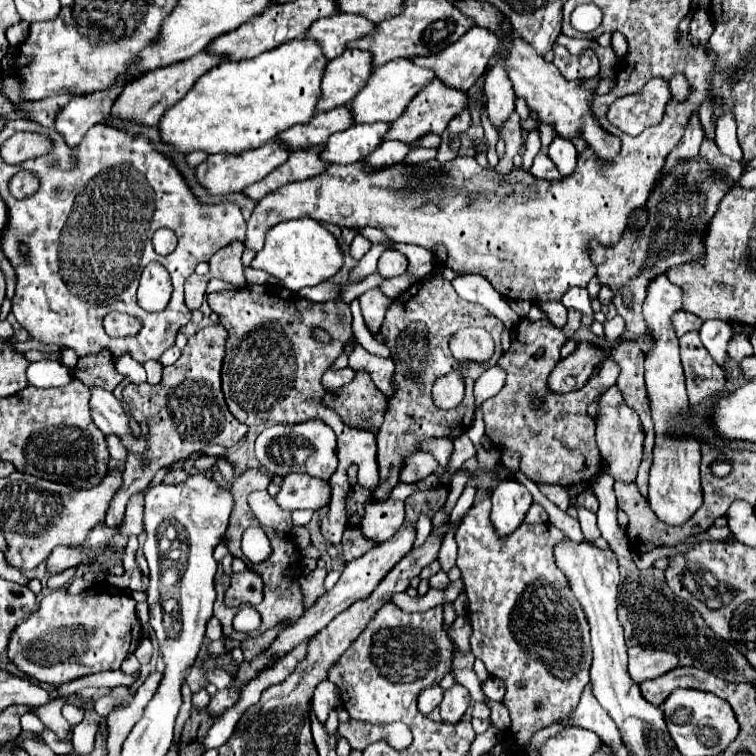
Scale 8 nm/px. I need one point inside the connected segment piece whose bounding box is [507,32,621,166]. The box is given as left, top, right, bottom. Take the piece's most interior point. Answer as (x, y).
(566, 104)

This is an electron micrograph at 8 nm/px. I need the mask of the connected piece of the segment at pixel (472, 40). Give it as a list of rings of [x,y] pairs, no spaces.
[[[473,26],[465,36],[461,36],[457,42],[453,42],[453,46],[447,46],[445,50],[441,50],[441,54],[433,54],[429,58],[415,58],[413,62],[417,66],[435,70],[437,78],[443,80],[447,86],[469,90],[483,76],[483,72],[487,70],[489,60],[495,56],[497,48],[499,48],[499,36],[495,32],[491,32],[489,28],[483,28],[483,26]]]

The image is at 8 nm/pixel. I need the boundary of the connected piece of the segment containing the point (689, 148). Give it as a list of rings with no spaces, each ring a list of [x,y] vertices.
[[[695,112],[695,114],[693,114],[693,122],[689,122],[681,144],[667,156],[667,162],[665,162],[663,172],[669,174],[679,160],[687,160],[687,158],[693,158],[695,154],[699,154],[701,142],[703,142],[703,130],[701,130],[701,126],[699,126],[699,118],[697,118],[697,112]]]

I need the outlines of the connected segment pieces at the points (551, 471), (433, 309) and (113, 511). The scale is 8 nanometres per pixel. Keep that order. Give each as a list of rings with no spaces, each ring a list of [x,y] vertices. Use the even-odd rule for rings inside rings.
[[[521,318],[521,322],[511,330],[509,350],[503,352],[497,362],[497,366],[507,372],[505,386],[497,396],[481,404],[485,434],[489,440],[495,446],[519,452],[519,468],[535,484],[571,486],[577,482],[589,482],[589,478],[593,478],[591,474],[601,474],[603,470],[601,452],[595,444],[593,418],[587,414],[587,406],[617,382],[619,366],[607,358],[599,376],[591,378],[591,384],[569,394],[551,392],[547,388],[547,378],[561,360],[560,349],[565,342],[565,332],[551,322],[531,322]],[[535,352],[543,352],[539,360],[533,360]],[[527,394],[541,396],[545,406],[541,410],[527,410]]]
[[[439,276],[429,278],[425,282],[415,282],[405,294],[393,300],[385,314],[385,322],[381,326],[381,336],[385,338],[385,344],[391,350],[391,360],[395,364],[397,380],[395,380],[395,400],[399,410],[387,410],[385,412],[385,450],[377,450],[377,464],[379,464],[379,486],[377,490],[369,492],[361,488],[359,484],[353,488],[353,494],[347,496],[347,516],[353,526],[361,524],[363,506],[369,500],[385,500],[391,492],[391,488],[399,482],[399,474],[403,470],[403,462],[409,454],[421,452],[419,444],[423,444],[429,438],[437,436],[461,436],[471,424],[475,416],[475,398],[473,398],[473,384],[483,374],[483,362],[471,364],[473,370],[467,370],[469,364],[459,364],[449,354],[449,338],[467,326],[481,326],[489,330],[489,334],[495,340],[495,354],[493,364],[501,356],[501,330],[503,322],[495,318],[487,308],[481,304],[467,302],[457,296],[449,280],[443,280]],[[449,372],[461,372],[465,378],[465,398],[463,402],[453,410],[439,410],[433,404],[431,388],[435,380]],[[403,376],[411,376],[411,382],[405,382]]]
[[[223,324],[201,328],[187,340],[181,358],[173,366],[163,368],[163,378],[159,384],[125,386],[123,400],[129,408],[129,414],[139,424],[147,424],[147,450],[143,456],[129,454],[125,460],[125,482],[115,494],[105,518],[105,524],[109,528],[119,528],[129,498],[143,490],[159,468],[169,468],[171,464],[187,458],[191,452],[203,450],[207,446],[219,444],[231,448],[247,434],[249,428],[229,412],[221,390],[221,366],[225,358],[227,336],[229,332]]]

